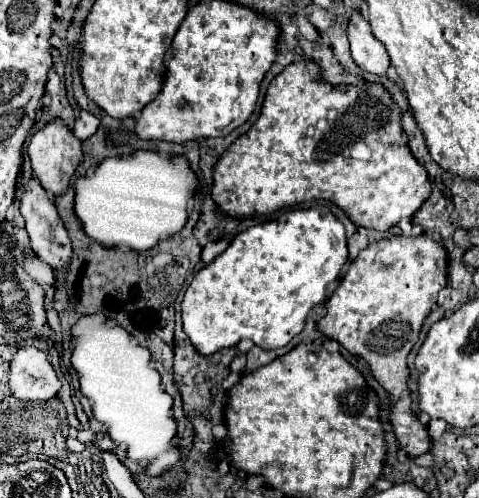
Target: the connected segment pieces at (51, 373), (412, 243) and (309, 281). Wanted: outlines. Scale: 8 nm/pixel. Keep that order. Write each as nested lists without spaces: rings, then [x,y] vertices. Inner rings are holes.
[[[33,345],[17,349],[9,369],[9,385],[21,401],[47,401],[61,389],[49,355]]]
[[[395,235],[369,243],[351,263],[327,301],[327,315],[317,323],[321,333],[339,341],[349,353],[365,359],[375,379],[391,395],[393,413],[389,421],[395,427],[399,445],[409,457],[427,453],[431,449],[431,437],[427,425],[411,411],[407,357],[419,341],[423,321],[437,303],[439,291],[445,287],[447,265],[445,247],[429,235]]]
[[[315,205],[315,207],[309,207],[309,209],[295,209],[295,211],[287,211],[283,213],[281,217],[277,219],[271,219],[267,223],[261,223],[261,225],[255,225],[255,227],[249,227],[245,231],[241,231],[233,241],[231,245],[215,259],[211,261],[209,265],[205,265],[203,269],[197,271],[197,275],[193,277],[191,285],[187,287],[185,291],[185,297],[183,297],[183,329],[187,333],[187,337],[191,339],[191,343],[195,345],[195,349],[201,353],[201,355],[211,355],[215,351],[221,351],[225,347],[235,347],[241,339],[253,339],[255,345],[263,347],[263,349],[277,349],[277,347],[285,347],[297,333],[303,331],[305,327],[305,321],[307,321],[307,315],[309,311],[323,303],[327,299],[327,287],[329,283],[337,281],[339,279],[339,273],[343,269],[343,265],[349,261],[349,249],[347,249],[347,237],[345,237],[345,225],[337,221],[337,217],[329,211],[327,205]]]

